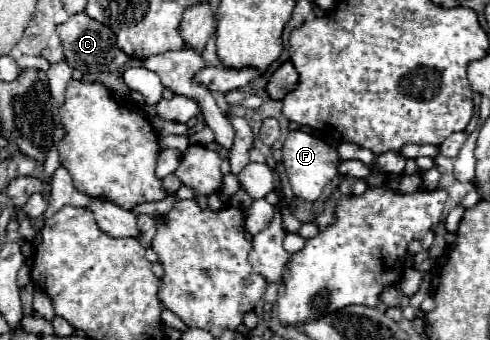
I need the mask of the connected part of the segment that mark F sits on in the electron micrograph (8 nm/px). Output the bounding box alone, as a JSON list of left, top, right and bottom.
[283,130,339,200]

